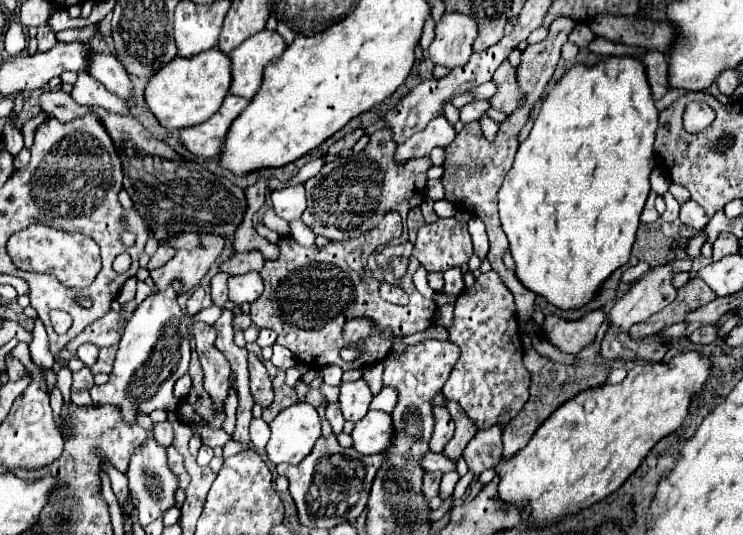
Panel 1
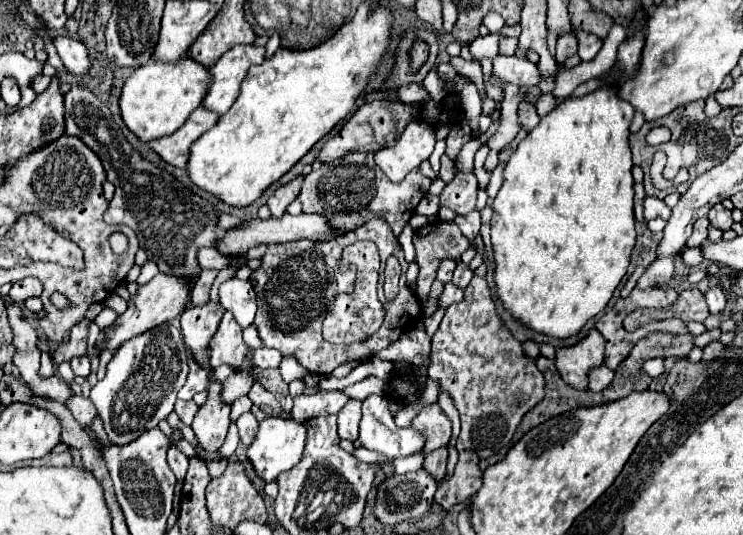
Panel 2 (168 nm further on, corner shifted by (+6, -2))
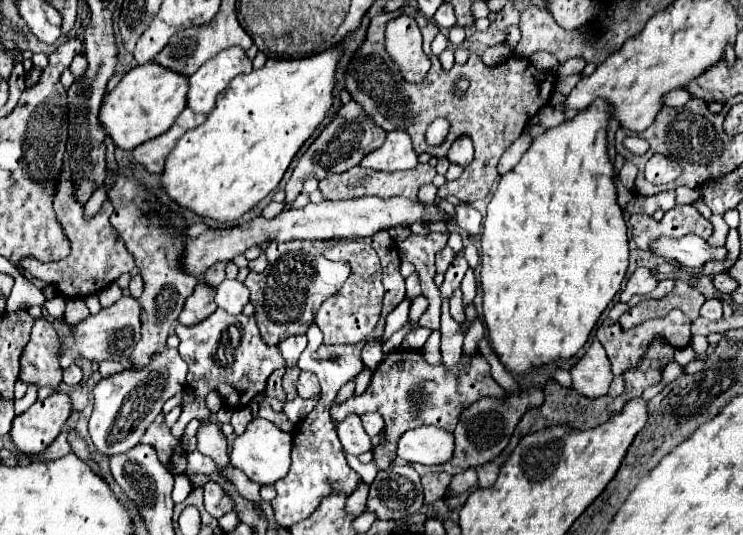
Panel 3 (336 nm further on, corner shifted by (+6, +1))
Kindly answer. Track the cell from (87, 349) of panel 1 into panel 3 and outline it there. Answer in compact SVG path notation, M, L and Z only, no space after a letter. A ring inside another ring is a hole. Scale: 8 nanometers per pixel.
M77 364L69 366L67 370L63 370L63 382L65 382L65 384L69 384L69 386L79 384L79 382L81 382L81 378L83 378L83 370L81 370Z

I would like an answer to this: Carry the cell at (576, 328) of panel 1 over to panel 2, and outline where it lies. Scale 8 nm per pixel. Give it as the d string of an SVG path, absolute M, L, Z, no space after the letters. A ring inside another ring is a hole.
M591 329L589 335L577 343L575 347L557 349L557 369L561 377L573 389L587 389L589 371L603 365L605 359L605 345L603 337L597 329Z

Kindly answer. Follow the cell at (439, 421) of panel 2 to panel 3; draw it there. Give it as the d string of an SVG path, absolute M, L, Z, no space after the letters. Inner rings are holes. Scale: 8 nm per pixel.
M475 356L471 360L469 368L461 368L461 364L459 364L449 372L443 364L441 366L429 366L425 362L425 358L401 360L397 370L393 370L393 368L389 372L375 370L369 388L361 396L351 396L349 400L345 400L341 404L333 402L331 404L331 416L335 420L343 420L349 412L355 412L359 416L365 412L379 412L383 416L389 442L385 448L375 448L375 458L377 458L379 470L383 470L389 466L391 456L395 456L395 442L399 440L399 436L405 430L411 430L411 428L417 428L423 424L435 424L443 430L453 432L457 420L449 420L449 416L471 406L475 400L479 400L483 396L501 398L503 388L493 380L489 368L491 368L489 362L483 360L481 356ZM459 392L463 398L457 398Z

